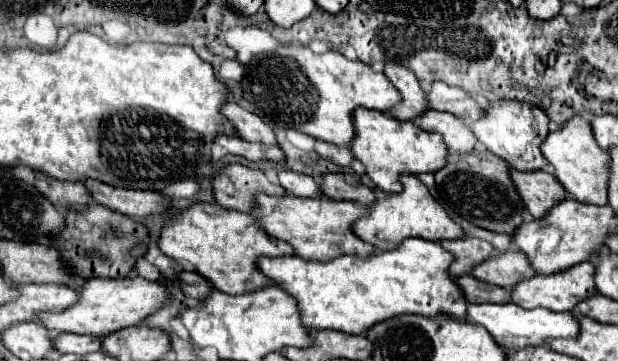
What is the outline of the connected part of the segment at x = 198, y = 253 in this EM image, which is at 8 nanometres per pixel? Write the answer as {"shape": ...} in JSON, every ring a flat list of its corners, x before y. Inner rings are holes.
{"shape":[[195,203,181,211,181,215,171,217,161,229,157,247,167,257,191,265,193,271,207,279,215,289,229,295,255,291,269,283,269,279,257,269,257,257,293,255,291,245,269,237,251,215,223,209,217,203]]}

